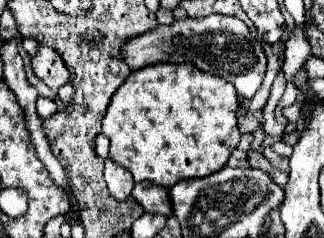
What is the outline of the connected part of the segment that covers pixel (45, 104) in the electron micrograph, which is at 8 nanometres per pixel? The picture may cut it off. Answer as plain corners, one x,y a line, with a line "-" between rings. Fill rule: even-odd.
38,98
36,108
38,108
40,118
48,118
48,116
52,116
52,112
56,112
56,104
50,98

